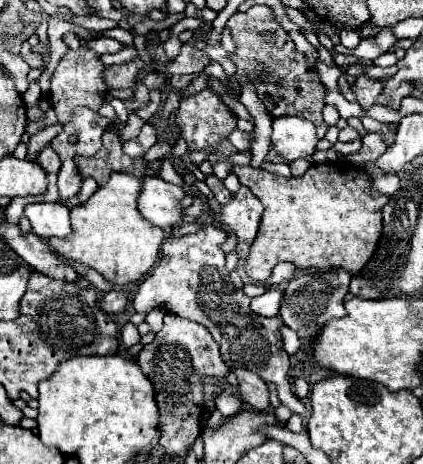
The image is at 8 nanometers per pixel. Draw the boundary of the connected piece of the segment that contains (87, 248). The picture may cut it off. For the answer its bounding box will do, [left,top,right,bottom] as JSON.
[49,172,165,284]

